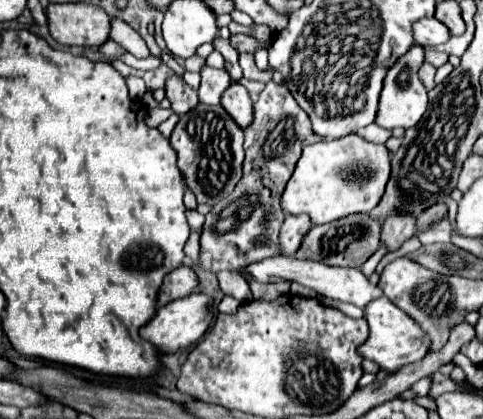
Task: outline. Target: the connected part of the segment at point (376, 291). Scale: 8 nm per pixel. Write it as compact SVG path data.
M270 257L270 259L264 259L264 261L258 261L254 265L248 265L242 269L244 273L250 273L256 281L262 281L262 283L270 283L270 281L296 281L300 285L306 285L310 289L314 289L316 293L324 295L324 297L330 297L330 299L338 299L342 303L354 303L356 307L366 307L370 301L378 299L382 295L382 289L378 285L372 285L368 281L368 277L360 271L360 269L354 269L354 267L328 267L328 265L322 265L322 263L316 263L316 261L302 261L302 259L296 259L296 257Z

